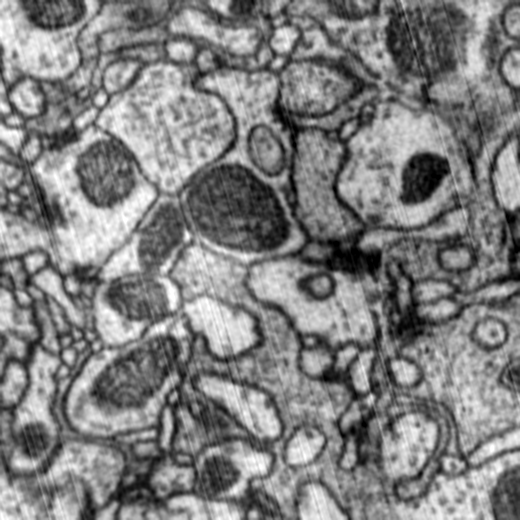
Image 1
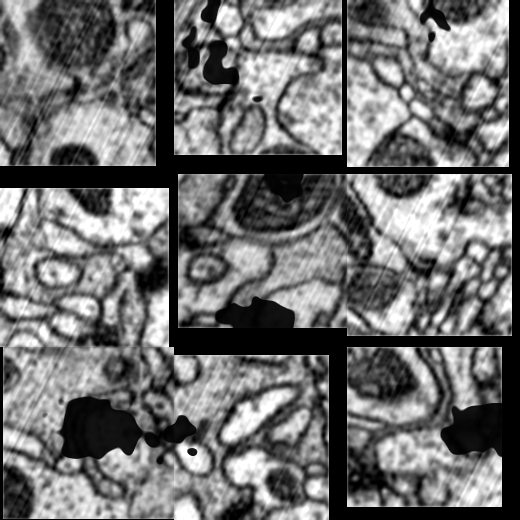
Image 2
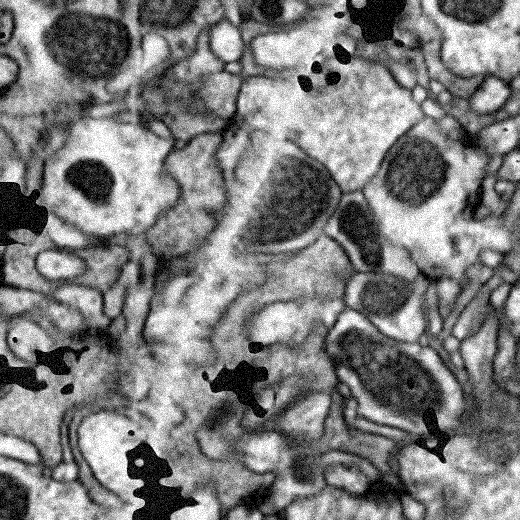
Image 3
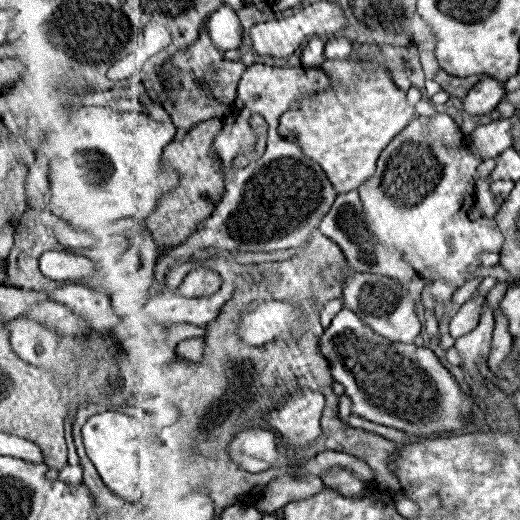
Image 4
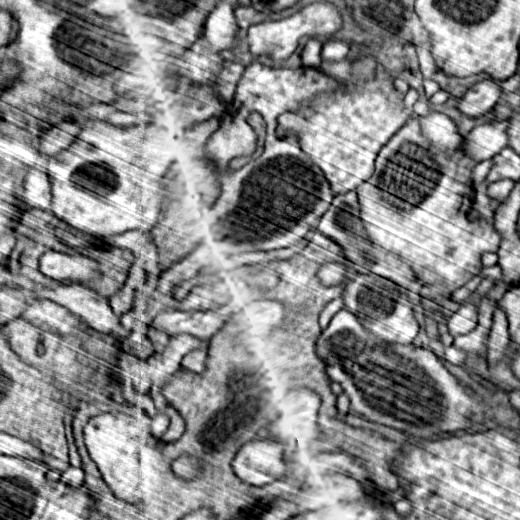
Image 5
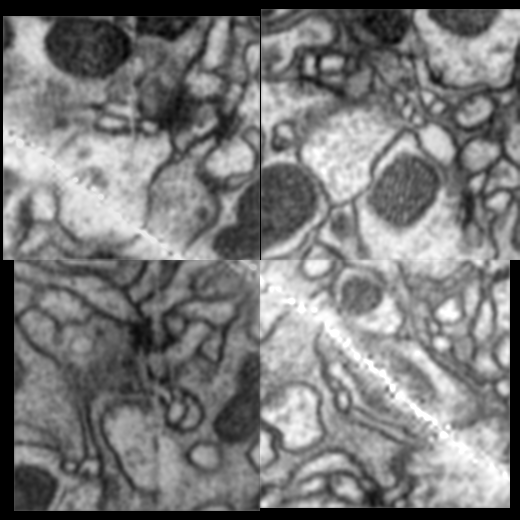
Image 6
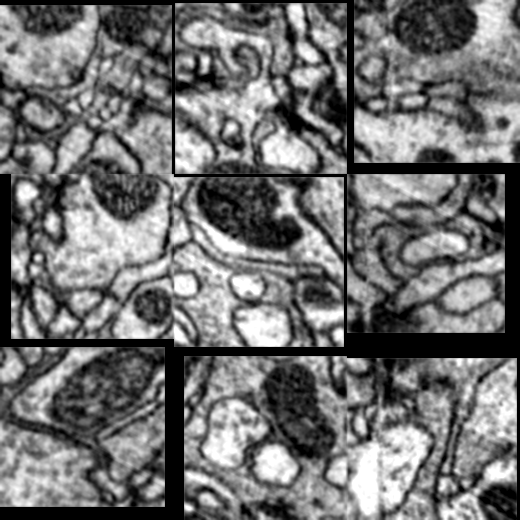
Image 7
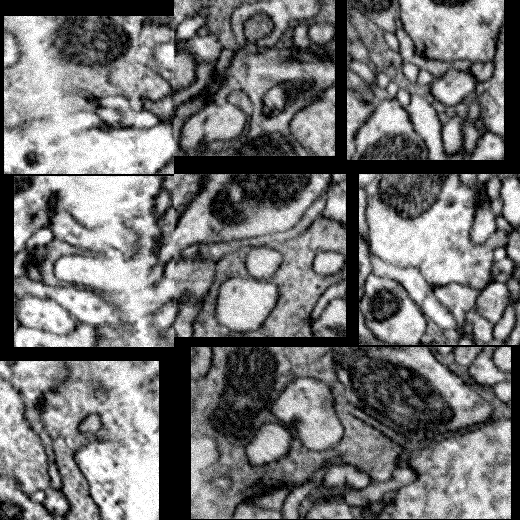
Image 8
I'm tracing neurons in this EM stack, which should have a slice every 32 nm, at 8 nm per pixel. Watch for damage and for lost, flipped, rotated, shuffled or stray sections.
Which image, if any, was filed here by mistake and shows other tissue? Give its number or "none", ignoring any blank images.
none

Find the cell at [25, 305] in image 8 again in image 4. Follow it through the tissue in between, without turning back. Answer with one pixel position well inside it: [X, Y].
[58, 317]

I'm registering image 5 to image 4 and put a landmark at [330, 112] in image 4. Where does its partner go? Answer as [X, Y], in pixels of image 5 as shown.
[329, 112]

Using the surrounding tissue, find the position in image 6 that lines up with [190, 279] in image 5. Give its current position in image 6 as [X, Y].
[208, 266]

